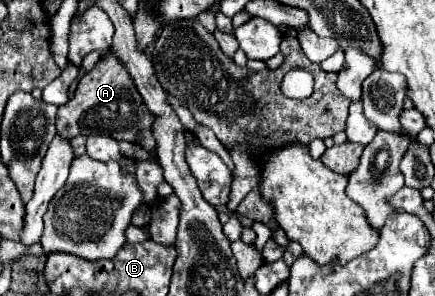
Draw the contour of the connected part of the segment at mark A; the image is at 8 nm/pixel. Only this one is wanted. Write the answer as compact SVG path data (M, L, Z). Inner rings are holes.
M112 51L80 79L72 101L58 109L56 125L58 135L66 139L72 139L76 135L110 135L116 141L142 145L146 151L152 151L156 147L156 141L152 137L152 113L146 109L126 65Z

